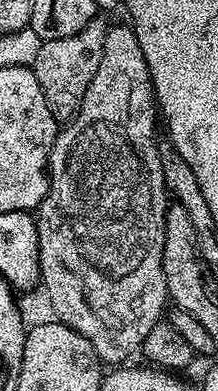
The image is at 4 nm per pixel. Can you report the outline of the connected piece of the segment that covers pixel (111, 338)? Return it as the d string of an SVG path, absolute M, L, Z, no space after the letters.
M126 25L126 27L111 26L104 37L104 53L100 53L100 65L96 65L96 74L92 76L92 81L88 85L88 93L84 93L84 101L80 105L80 109L75 113L74 118L69 120L59 130L58 135L54 138L54 144L50 150L50 188L48 193L42 198L42 203L36 208L36 222L38 224L38 260L40 261L40 269L42 270L42 278L40 280L41 286L46 286L46 291L50 299L50 305L55 313L53 315L60 323L68 325L76 332L80 333L88 339L89 343L95 349L99 362L107 366L114 367L124 362L127 362L128 357L133 354L136 355L143 345L144 339L148 333L152 331L155 325L161 320L161 315L164 305L167 306L169 295L167 293L167 281L164 277L164 269L162 262L164 261L164 233L166 232L166 208L168 206L168 192L166 190L166 182L164 181L164 173L162 172L162 162L160 161L160 153L158 152L160 140L158 140L158 131L160 135L160 112L156 106L154 98L154 86L150 80L150 70L144 61L144 49L140 49L140 41L136 41L136 33L133 26Z

